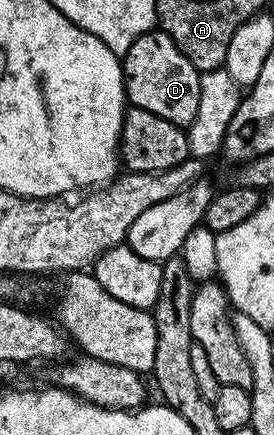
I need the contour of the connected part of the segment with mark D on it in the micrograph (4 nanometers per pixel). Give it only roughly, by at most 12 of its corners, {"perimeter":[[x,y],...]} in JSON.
{"perimeter":[[166,32],[123,53],[134,108],[188,126],[202,73]]}

